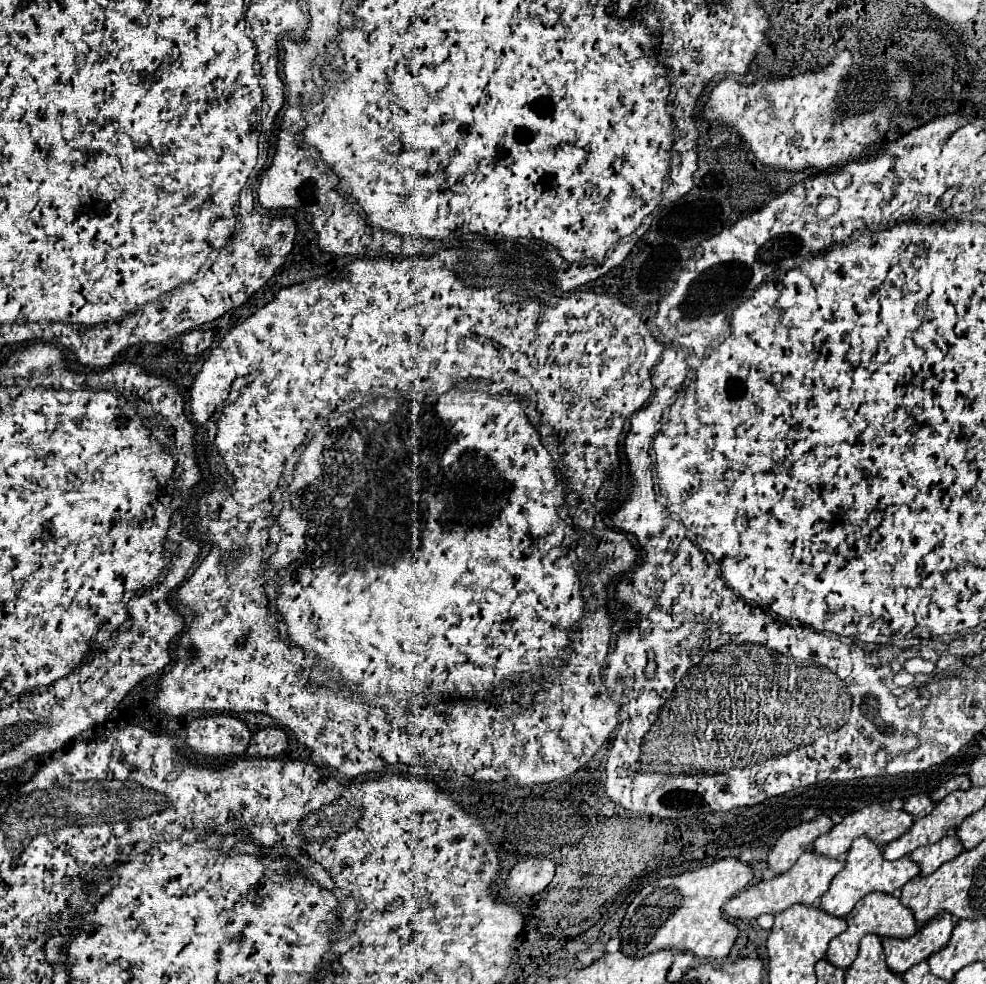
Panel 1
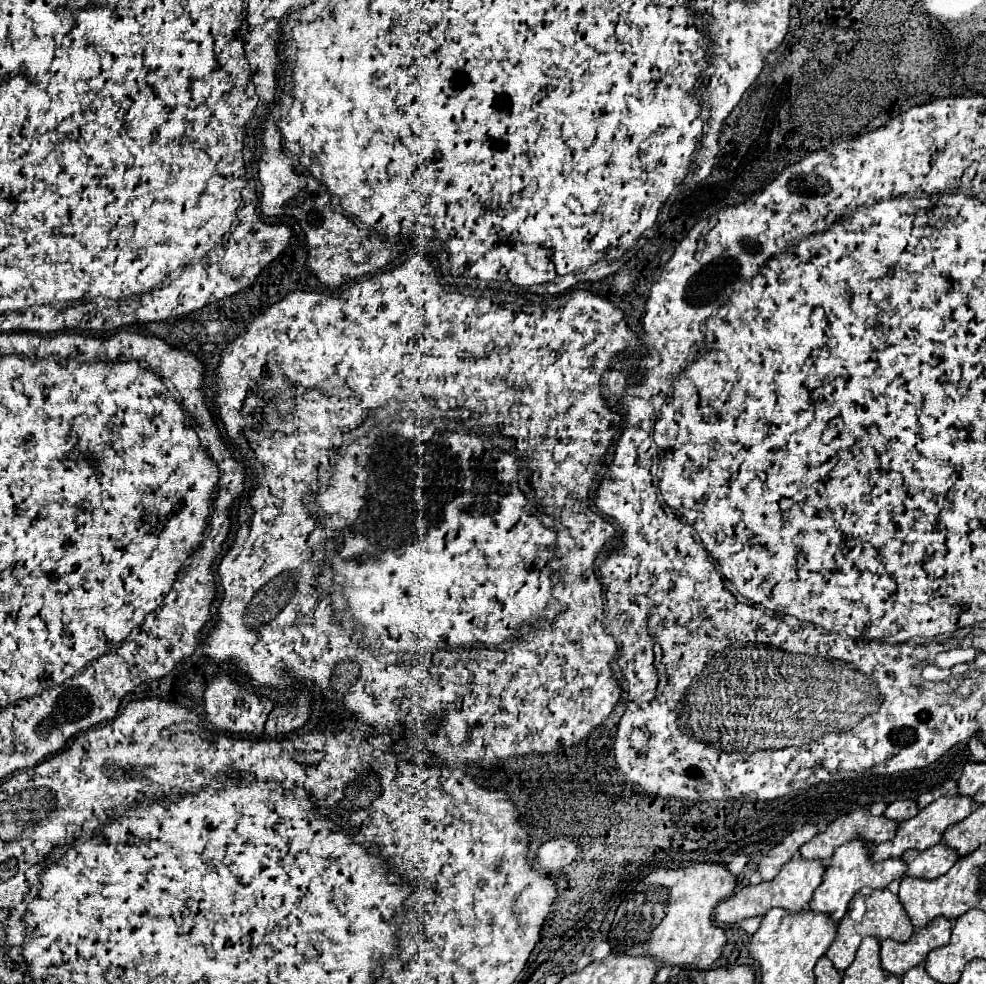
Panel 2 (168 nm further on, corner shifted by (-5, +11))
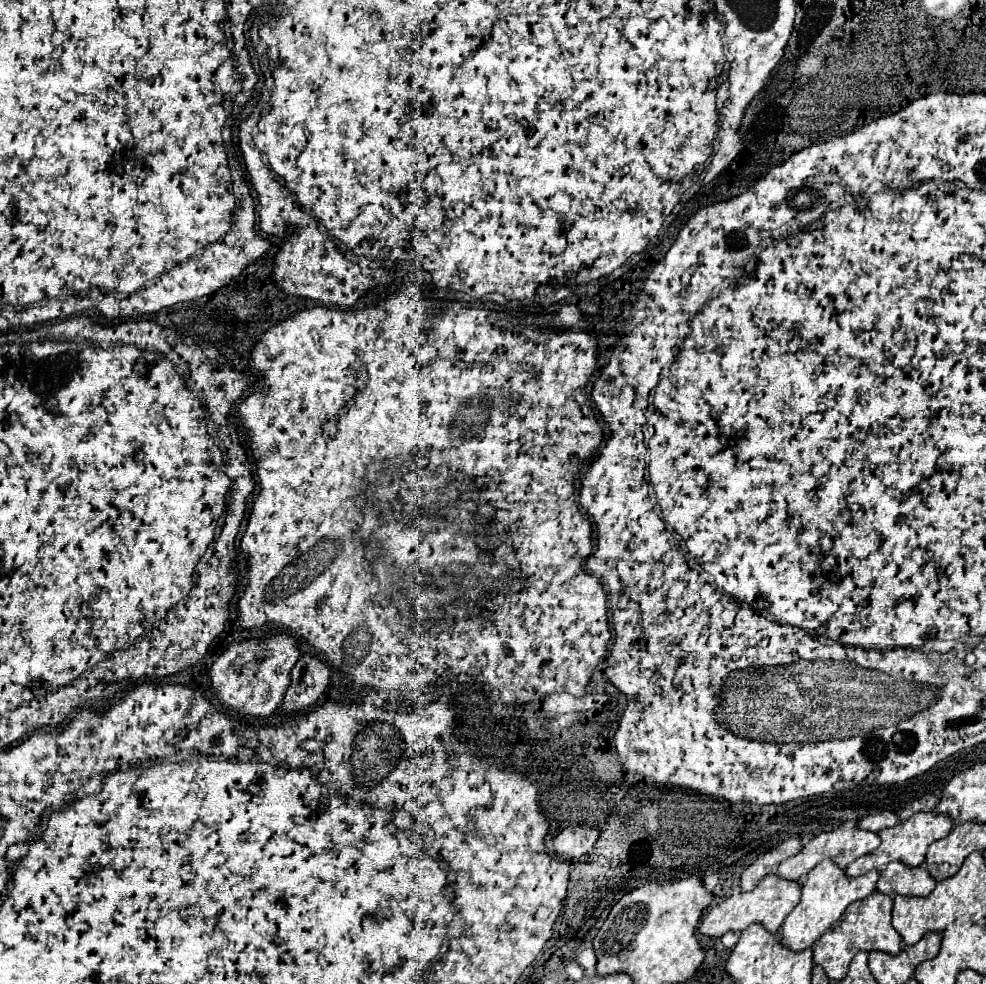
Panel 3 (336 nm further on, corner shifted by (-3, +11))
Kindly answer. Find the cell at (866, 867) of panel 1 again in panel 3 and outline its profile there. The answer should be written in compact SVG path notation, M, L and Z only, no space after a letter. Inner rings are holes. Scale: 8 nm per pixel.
M824 860L812 872L808 872L804 884L802 884L802 898L800 904L792 910L790 916L786 916L782 924L782 944L794 950L810 948L846 910L848 904L862 900L876 892L876 882L880 878L880 870L870 870L860 878L848 878L846 870L840 868L834 860Z

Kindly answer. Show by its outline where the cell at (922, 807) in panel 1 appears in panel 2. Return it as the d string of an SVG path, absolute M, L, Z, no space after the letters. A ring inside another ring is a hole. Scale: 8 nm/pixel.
M898 800L898 802L892 802L884 810L884 816L894 820L894 822L902 822L906 818L912 818L916 812L918 812L918 806L914 800Z

